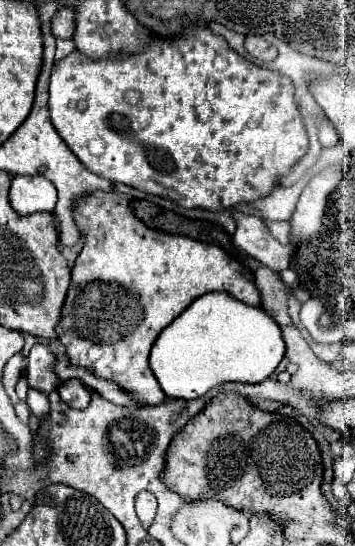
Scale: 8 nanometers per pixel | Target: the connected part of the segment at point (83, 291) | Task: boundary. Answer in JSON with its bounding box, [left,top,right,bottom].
[57,192,259,406]

